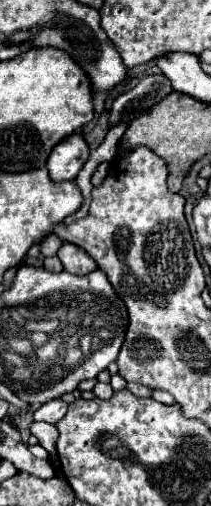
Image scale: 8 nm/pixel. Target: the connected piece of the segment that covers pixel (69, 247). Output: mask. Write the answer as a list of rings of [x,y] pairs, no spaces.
[[[62,243],[62,247],[58,249],[58,259],[62,261],[64,271],[72,275],[86,275],[96,269],[96,261],[84,249],[72,243]]]

